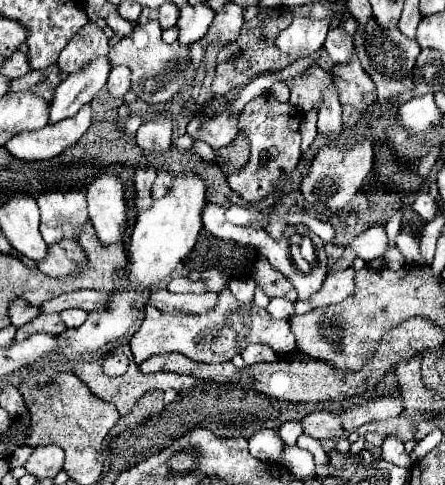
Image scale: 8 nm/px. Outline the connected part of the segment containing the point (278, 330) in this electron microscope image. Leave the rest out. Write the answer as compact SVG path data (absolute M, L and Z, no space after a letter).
M224 289L218 297L218 305L204 315L192 317L184 313L164 313L158 311L152 305L146 305L144 321L138 329L136 335L130 339L130 349L134 355L134 361L140 365L146 361L150 355L156 353L182 353L192 361L202 361L202 363L222 363L230 361L234 355L242 353L244 347L252 343L264 343L276 349L276 353L288 353L296 347L296 341L292 337L288 321L278 321L272 319L266 309L256 307L254 303L240 303L230 289Z

